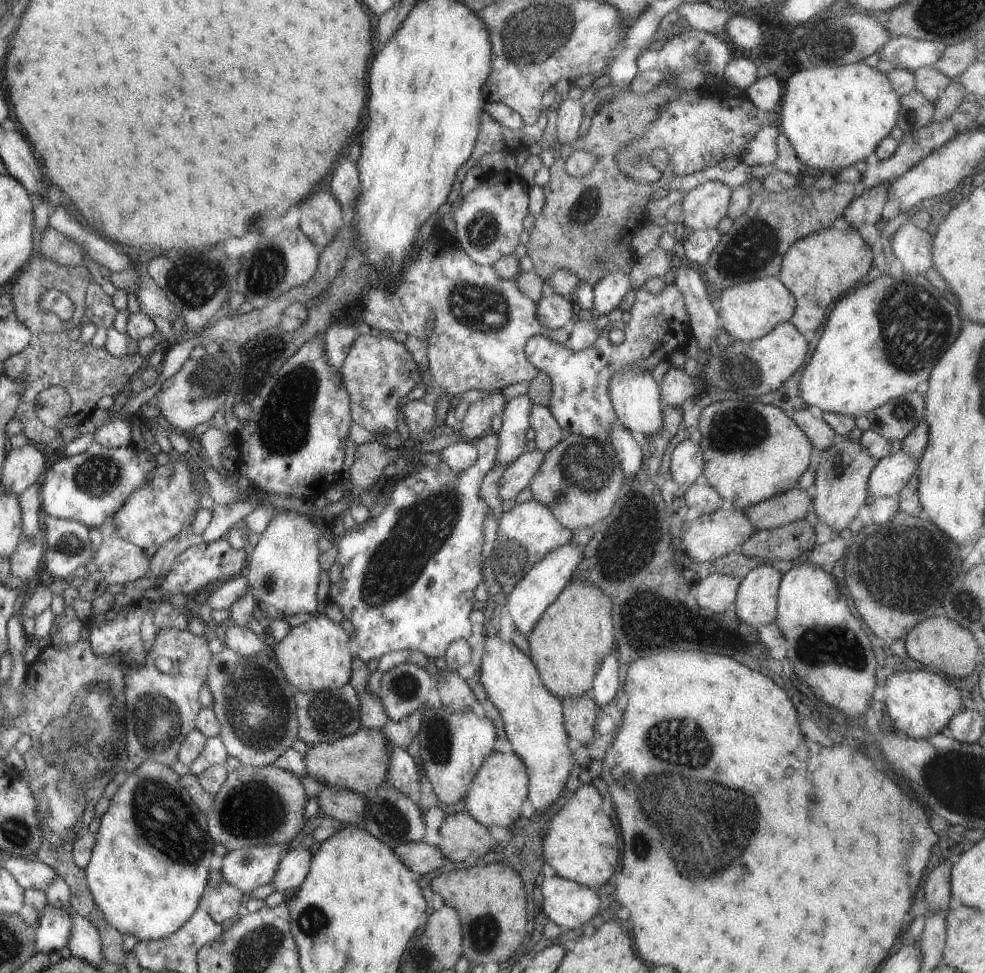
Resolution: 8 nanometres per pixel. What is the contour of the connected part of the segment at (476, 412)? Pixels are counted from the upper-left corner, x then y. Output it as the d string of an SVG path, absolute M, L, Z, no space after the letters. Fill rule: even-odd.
M490 392L487 394L488 396L484 400L472 403L460 421L460 430L464 432L464 440L467 438L472 442L490 432L492 417L500 415L503 411L507 401L502 393Z

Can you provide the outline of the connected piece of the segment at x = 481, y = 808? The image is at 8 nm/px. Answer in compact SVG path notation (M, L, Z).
M492 751L480 765L460 808L485 827L509 829L522 817L520 810L528 793L529 780L521 758L514 752Z

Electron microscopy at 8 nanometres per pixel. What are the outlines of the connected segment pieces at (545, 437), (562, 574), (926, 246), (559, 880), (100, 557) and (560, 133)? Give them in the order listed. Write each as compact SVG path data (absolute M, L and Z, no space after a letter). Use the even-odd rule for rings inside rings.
M532 405L529 412L529 423L535 432L535 442L538 450L548 452L566 436L563 428L552 416L546 405Z
M568 543L563 547L555 548L550 554L539 560L524 576L514 585L512 592L507 596L508 612L516 630L526 638L535 627L542 613L556 597L564 590L564 587L575 578L576 568L582 562L582 548L576 543Z
M914 222L904 223L894 233L891 249L906 273L924 275L933 266L932 237Z
M553 875L544 877L538 896L542 898L541 910L552 922L571 931L580 931L585 922L596 917L600 898L590 887L578 884L577 882Z
M113 517L98 529L102 533L102 544L92 560L104 573L108 585L137 581L148 574L151 560L146 550L117 537Z
M567 98L558 106L558 121L556 127L557 139L552 147L561 145L569 145L573 143L579 136L580 124L584 118L584 107L579 100Z

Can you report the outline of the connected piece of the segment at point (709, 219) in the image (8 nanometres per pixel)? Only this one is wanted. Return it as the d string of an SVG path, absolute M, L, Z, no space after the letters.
M707 181L685 193L682 200L684 221L688 232L716 229L717 224L727 216L733 188L722 181Z

